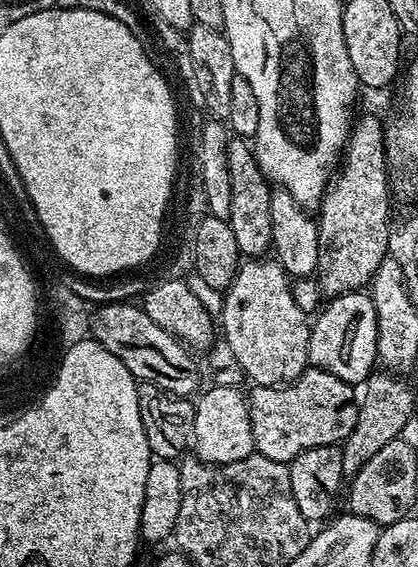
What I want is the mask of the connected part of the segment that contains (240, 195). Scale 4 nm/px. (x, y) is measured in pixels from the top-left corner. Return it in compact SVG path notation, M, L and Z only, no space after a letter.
M231 137L227 144L227 170L230 172L230 216L226 219L243 257L260 258L272 245L273 220L270 219L271 187L257 166L253 147L243 138Z

